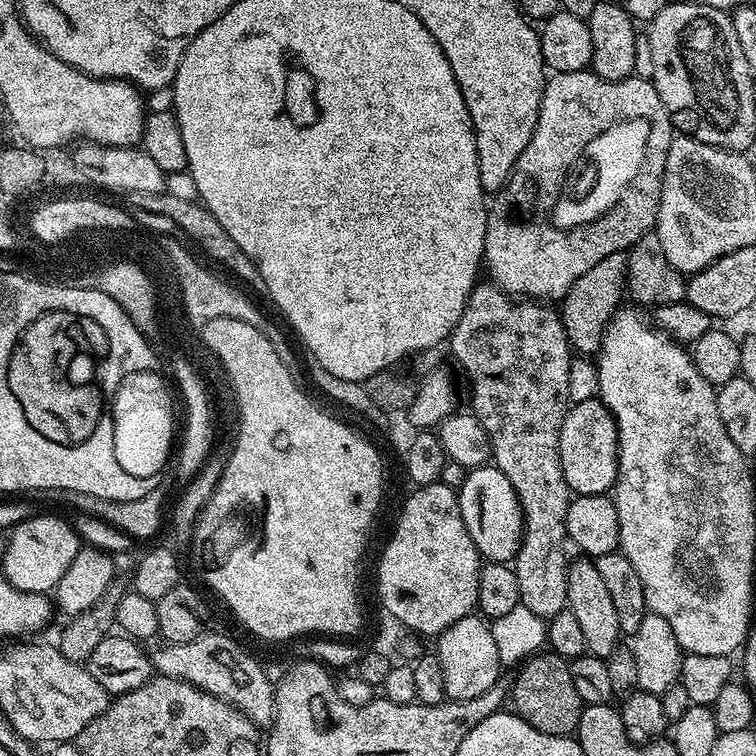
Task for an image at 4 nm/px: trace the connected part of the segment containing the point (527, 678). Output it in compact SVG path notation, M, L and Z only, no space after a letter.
M544 650L528 657L517 672L520 673L516 681L513 679L510 684L510 704L516 715L530 722L534 730L542 730L542 734L572 736L580 725L580 715L586 705L579 696L579 685L571 674L569 661L551 650Z

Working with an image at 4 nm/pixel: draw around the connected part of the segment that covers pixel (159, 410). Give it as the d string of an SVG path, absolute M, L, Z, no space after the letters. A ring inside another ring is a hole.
M157 372L130 373L112 394L114 454L122 470L135 477L157 477L169 454L174 434L172 394Z

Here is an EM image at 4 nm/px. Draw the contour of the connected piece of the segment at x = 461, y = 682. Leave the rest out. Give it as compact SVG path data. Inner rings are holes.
M473 614L454 622L445 632L440 633L435 641L434 655L442 662L442 674L446 681L446 697L450 700L465 700L466 698L478 698L478 694L486 694L490 686L494 686L502 676L502 665L498 658L498 649L494 647L494 634L489 621Z

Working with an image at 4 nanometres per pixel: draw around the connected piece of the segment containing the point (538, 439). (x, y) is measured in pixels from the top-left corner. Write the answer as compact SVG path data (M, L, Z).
M480 282L473 288L468 305L462 310L462 318L458 318L446 341L446 348L452 351L453 362L468 379L468 392L472 395L470 411L488 432L494 466L510 478L510 486L514 486L514 494L518 494L524 515L524 537L514 561L520 604L546 622L568 606L566 578L570 555L564 544L569 543L566 510L570 510L574 499L572 487L566 482L560 465L560 431L570 407L568 382L574 357L560 313L547 303L513 298L491 282Z

